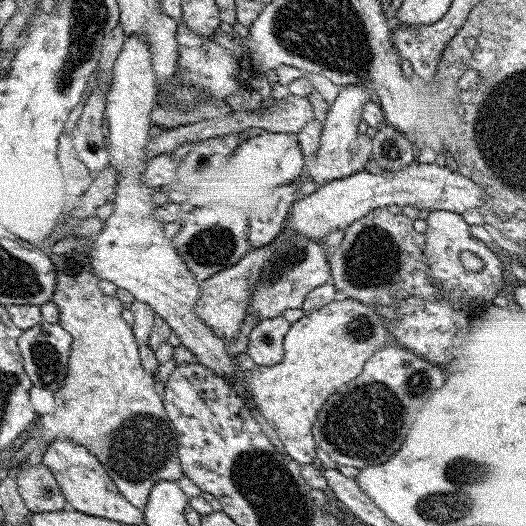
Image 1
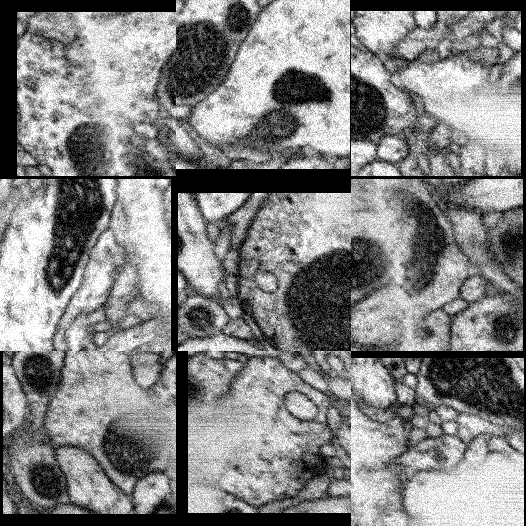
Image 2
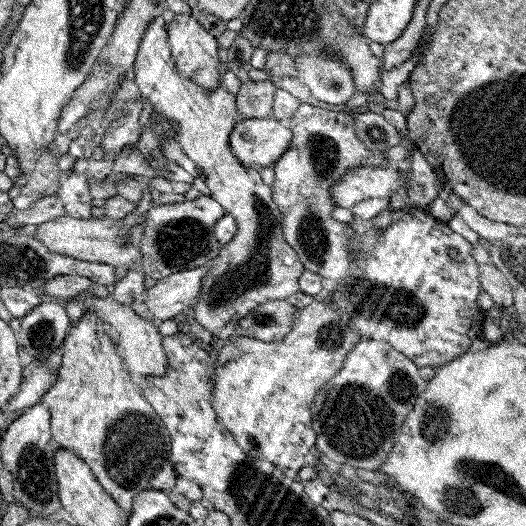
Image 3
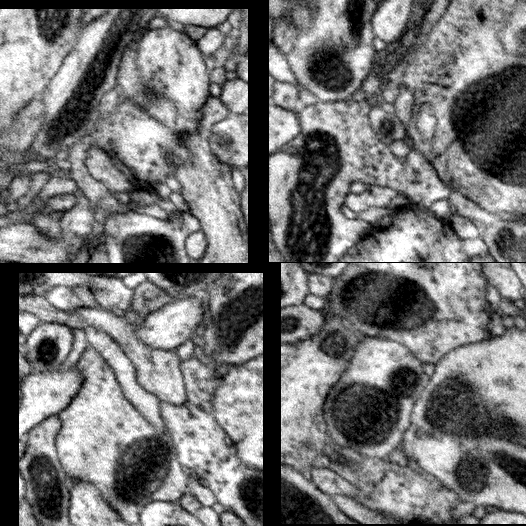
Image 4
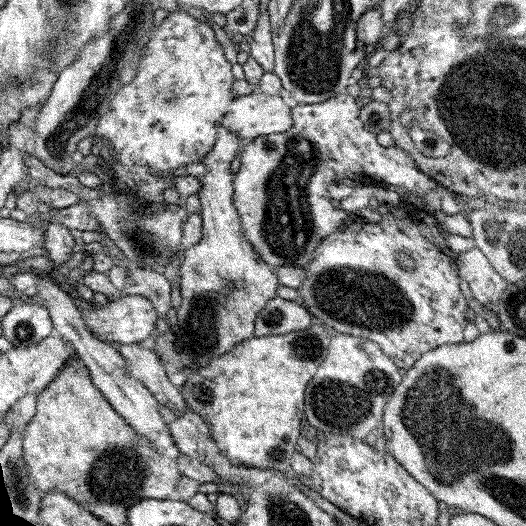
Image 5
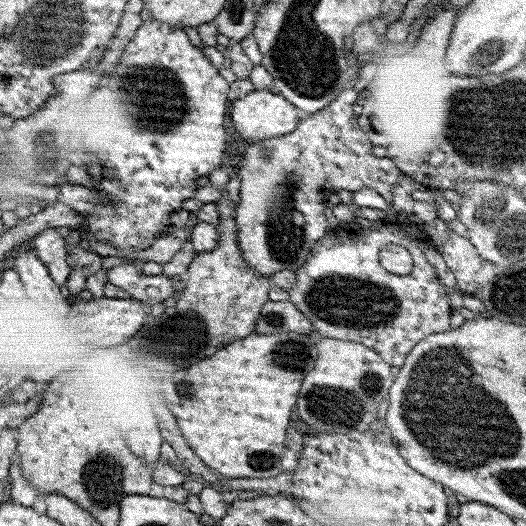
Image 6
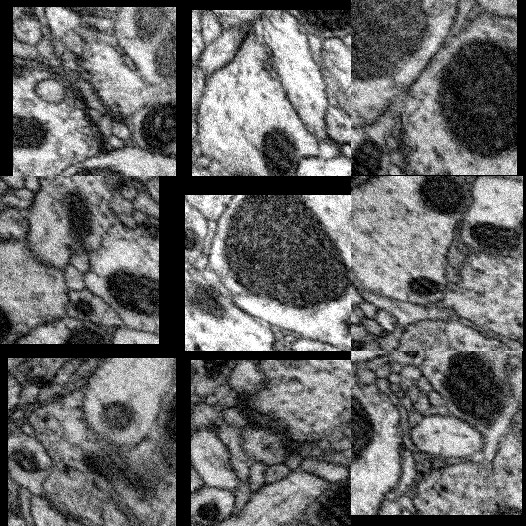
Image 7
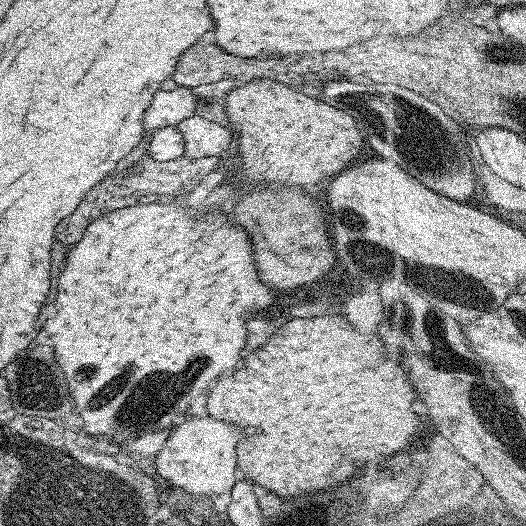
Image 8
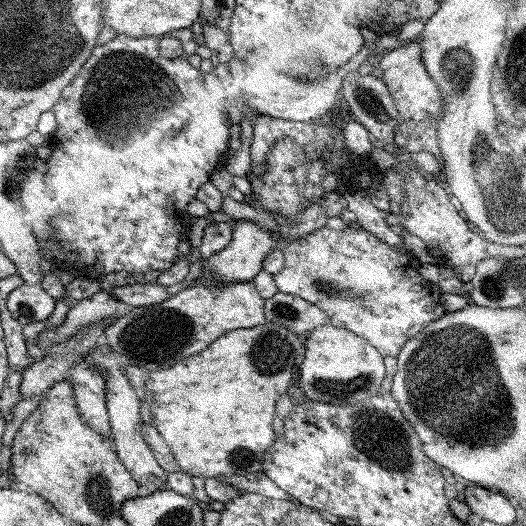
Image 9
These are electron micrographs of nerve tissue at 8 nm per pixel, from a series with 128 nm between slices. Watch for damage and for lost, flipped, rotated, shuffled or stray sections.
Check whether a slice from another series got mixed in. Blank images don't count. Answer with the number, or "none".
8

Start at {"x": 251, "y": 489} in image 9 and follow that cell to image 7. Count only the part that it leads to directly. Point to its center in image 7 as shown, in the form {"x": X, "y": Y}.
{"x": 407, "y": 313}

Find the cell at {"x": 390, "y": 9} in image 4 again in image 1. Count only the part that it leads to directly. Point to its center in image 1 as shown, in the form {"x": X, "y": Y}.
{"x": 425, "y": 3}

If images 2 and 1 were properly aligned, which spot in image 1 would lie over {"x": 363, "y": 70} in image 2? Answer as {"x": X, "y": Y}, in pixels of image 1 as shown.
{"x": 8, "y": 245}

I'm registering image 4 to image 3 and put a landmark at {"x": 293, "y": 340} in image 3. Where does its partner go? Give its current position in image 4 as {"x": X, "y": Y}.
{"x": 310, "y": 346}

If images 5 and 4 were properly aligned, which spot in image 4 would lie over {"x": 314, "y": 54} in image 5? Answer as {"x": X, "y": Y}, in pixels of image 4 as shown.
{"x": 322, "y": 50}

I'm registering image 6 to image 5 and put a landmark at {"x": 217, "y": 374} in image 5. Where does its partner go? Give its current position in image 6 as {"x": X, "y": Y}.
{"x": 209, "y": 373}

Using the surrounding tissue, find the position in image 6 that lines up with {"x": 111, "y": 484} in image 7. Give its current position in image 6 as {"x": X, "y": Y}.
{"x": 460, "y": 133}

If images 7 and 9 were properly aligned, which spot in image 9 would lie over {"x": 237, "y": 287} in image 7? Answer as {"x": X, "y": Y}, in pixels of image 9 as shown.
{"x": 418, "y": 433}

